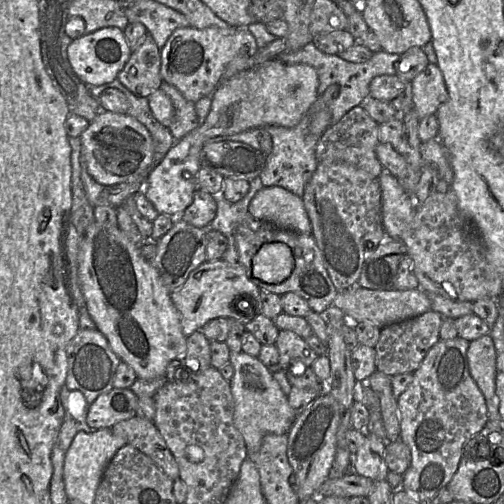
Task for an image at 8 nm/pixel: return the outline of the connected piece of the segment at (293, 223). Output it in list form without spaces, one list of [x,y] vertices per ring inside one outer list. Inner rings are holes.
[[[263,187],[253,197],[248,212],[254,218],[269,222],[279,229],[289,230],[305,235],[312,234],[312,226],[305,209],[302,197],[279,187]]]

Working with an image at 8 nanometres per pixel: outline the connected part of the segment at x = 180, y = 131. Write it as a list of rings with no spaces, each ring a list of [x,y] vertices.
[[[163,80],[160,89],[170,97],[173,103],[175,115],[169,129],[173,137],[179,141],[200,125],[195,110],[195,103],[185,99],[174,86]]]

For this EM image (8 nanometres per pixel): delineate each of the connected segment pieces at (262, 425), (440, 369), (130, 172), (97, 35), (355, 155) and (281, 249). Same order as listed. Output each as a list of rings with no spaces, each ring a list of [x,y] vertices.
[[[230,351],[229,360],[234,368],[234,375],[230,381],[234,401],[233,421],[243,436],[250,455],[260,449],[267,434],[287,434],[297,416],[288,403],[288,396],[258,357],[250,356],[243,351]]]
[[[458,336],[448,340],[439,339],[413,373],[413,380],[407,389],[397,399],[400,439],[411,452],[410,465],[403,474],[404,491],[421,502],[430,502],[440,489],[448,485],[458,468],[464,445],[478,434],[487,422],[484,396],[469,372],[466,356],[469,342]]]
[[[101,110],[98,115],[90,122],[88,128],[80,135],[81,140],[81,153],[83,154],[83,159],[86,162],[88,173],[99,183],[103,185],[116,185],[123,182],[143,182],[144,186],[146,183],[146,178],[151,172],[151,170],[156,167],[154,166],[154,143],[152,136],[148,129],[140,123],[136,118],[129,114],[120,114],[120,113],[114,113],[107,110]]]
[[[104,27],[84,34],[73,39],[67,48],[67,58],[73,71],[87,86],[99,86],[115,80],[131,53],[124,32],[118,27]]]
[[[356,106],[348,111],[337,123],[331,125],[320,137],[316,145],[316,158],[318,162],[323,163],[345,163],[352,165],[356,168],[366,171],[373,177],[380,175],[383,166],[376,156],[376,146],[379,144],[379,124],[376,123],[360,106]]]
[[[272,242],[265,243],[260,247],[260,249],[254,255],[249,269],[246,267],[246,265],[243,266],[246,269],[249,279],[254,282],[260,288],[260,290],[264,290],[267,289],[267,287],[270,285],[278,285],[286,281],[293,272],[295,260],[291,249],[286,244],[280,242]]]

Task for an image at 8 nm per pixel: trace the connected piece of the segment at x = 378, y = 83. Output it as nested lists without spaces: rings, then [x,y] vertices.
[[[380,75],[369,86],[369,96],[391,105],[398,112],[406,113],[414,108],[411,82],[397,75]]]

